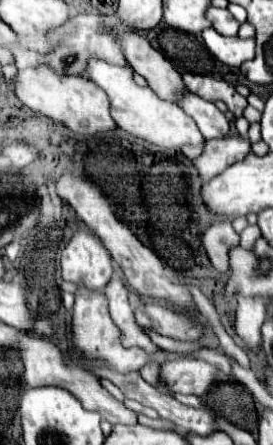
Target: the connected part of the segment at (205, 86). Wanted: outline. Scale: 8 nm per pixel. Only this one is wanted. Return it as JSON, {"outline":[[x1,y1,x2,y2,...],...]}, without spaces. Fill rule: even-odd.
{"outline":[[184,73,182,75,182,81,184,81,184,85,186,85,188,91,192,91,192,93,196,93,200,97,206,97,208,101,222,99,236,117,240,117,242,111,244,111,244,107,248,105,246,103,246,97,238,95,236,89,230,83,222,81,222,79,214,79,210,75]]}

